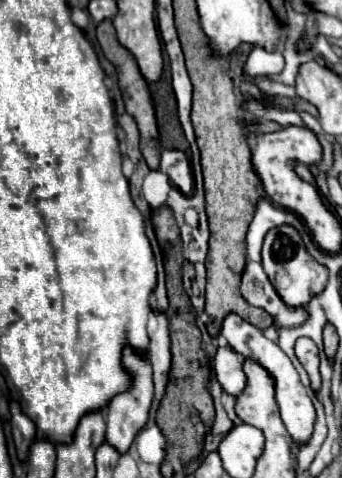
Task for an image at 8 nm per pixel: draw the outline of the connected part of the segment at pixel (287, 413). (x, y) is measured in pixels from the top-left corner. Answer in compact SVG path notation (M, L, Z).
M230 313L224 323L222 323L222 331L220 335L228 341L228 345L238 353L242 355L244 359L252 359L254 363L262 365L268 375L274 379L274 391L276 391L276 403L280 407L280 417L284 421L284 427L288 431L288 435L302 447L310 441L312 433L314 433L314 423L316 423L316 409L306 393L306 389L302 387L300 383L300 377L292 365L292 361L286 357L286 353L274 343L274 341L268 341L264 337L264 333L256 327L252 327L250 323L246 323L244 319L240 319L238 315Z

